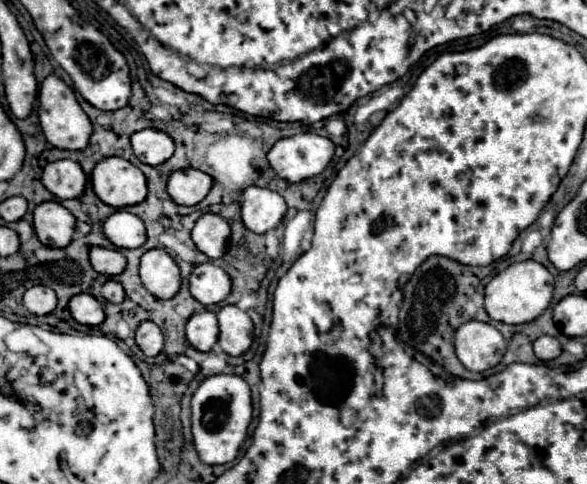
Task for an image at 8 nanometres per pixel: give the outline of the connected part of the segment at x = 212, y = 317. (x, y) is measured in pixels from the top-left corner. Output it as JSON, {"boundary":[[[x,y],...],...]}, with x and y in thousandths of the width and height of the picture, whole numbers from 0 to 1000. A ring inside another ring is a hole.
{"boundary":[[[365,645],[330,649],[317,669],[317,698],[327,719],[354,727],[371,702],[371,661]]]}

